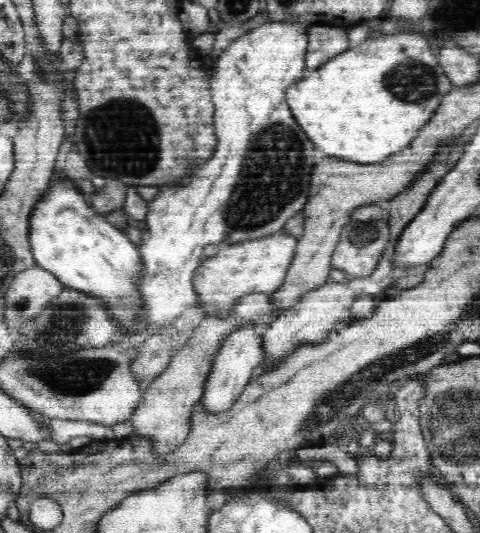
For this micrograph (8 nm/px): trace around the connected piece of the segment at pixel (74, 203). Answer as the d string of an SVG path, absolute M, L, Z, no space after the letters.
M52 180L39 204L35 205L29 228L29 248L40 268L51 272L64 287L94 297L115 327L129 325L135 319L139 311L135 277L145 264L141 252L127 233L113 226L104 215L96 215L88 207L86 197L70 185L55 184Z

